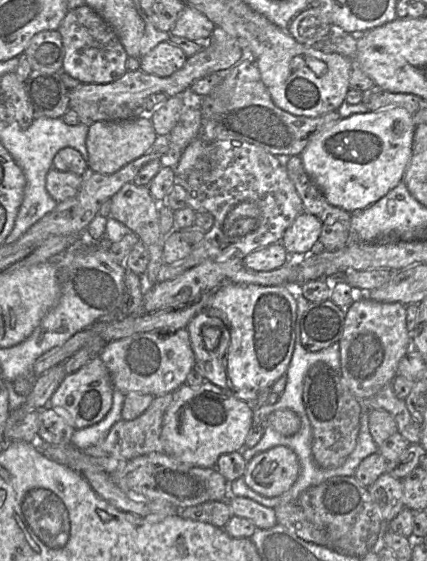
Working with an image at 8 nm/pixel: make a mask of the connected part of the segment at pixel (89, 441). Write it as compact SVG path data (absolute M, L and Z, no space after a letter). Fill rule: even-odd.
M114 388L112 406L107 415L98 423L82 429L76 429L71 443L78 449L85 449L102 441L111 427L122 419L121 411L125 394Z

